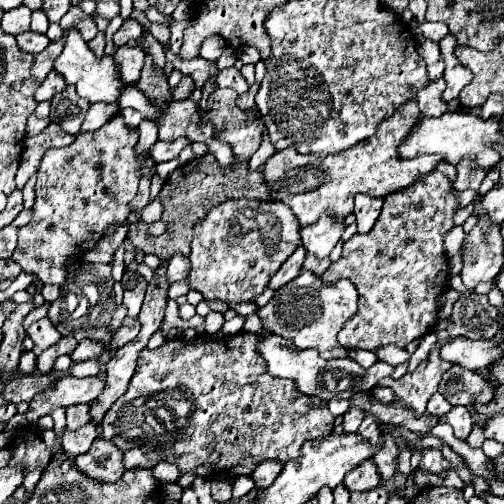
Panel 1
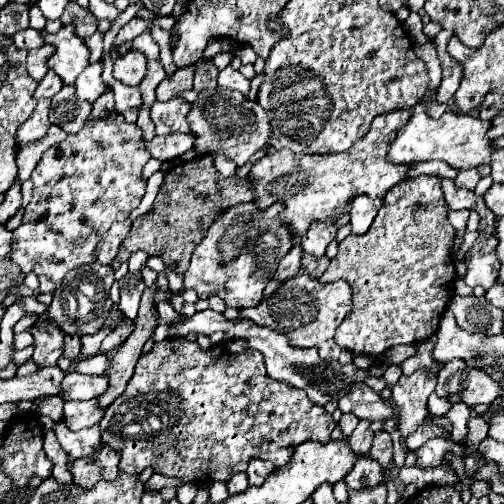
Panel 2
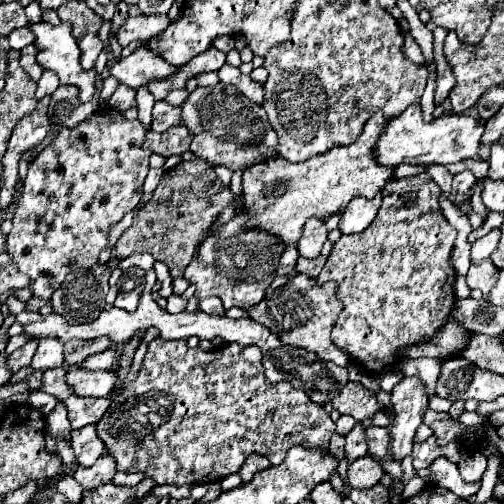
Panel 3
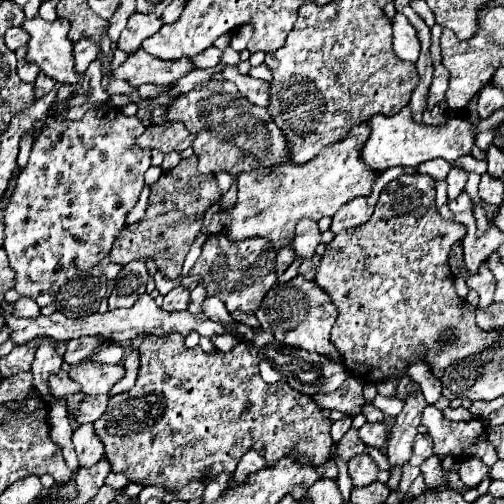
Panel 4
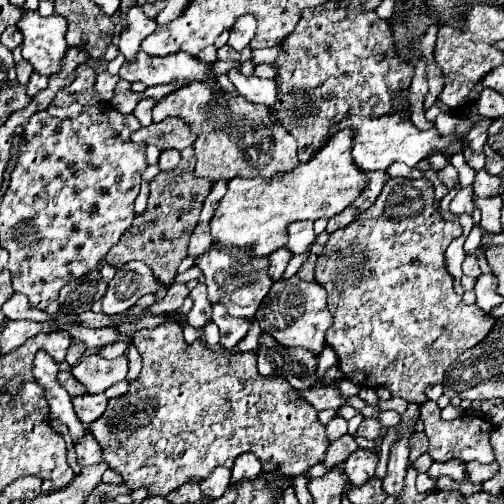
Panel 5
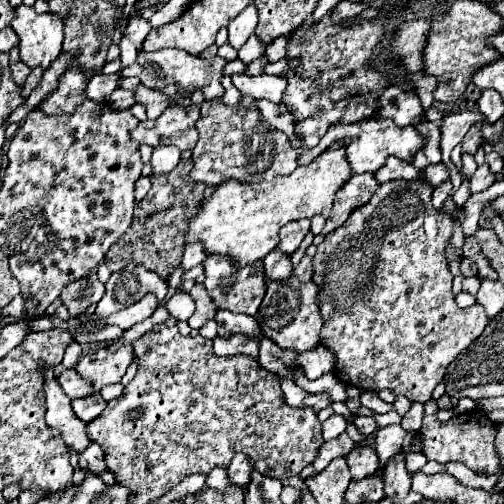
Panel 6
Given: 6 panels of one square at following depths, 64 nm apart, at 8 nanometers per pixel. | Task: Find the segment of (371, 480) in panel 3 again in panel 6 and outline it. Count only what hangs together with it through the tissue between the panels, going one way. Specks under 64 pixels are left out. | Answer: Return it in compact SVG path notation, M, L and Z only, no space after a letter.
M356 446L348 456L346 456L346 464L350 468L350 476L352 480L362 480L366 476L372 476L378 472L380 462L378 462L378 454L372 446Z

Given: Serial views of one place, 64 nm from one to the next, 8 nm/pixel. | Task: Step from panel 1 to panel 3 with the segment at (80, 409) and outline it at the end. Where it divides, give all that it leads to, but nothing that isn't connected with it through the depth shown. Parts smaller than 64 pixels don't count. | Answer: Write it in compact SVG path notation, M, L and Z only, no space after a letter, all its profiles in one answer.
M72 394L64 404L68 410L68 420L72 430L80 430L88 424L98 424L106 408L110 406L110 400L108 398L80 398Z

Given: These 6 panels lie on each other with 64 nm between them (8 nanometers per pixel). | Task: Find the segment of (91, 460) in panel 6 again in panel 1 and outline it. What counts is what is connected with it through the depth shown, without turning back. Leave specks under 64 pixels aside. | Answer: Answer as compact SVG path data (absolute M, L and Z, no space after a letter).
M86 424L84 428L78 428L78 430L66 430L62 440L64 440L64 450L68 456L78 456L78 454L84 454L90 450L92 442L96 440L98 432L96 432L96 426L94 424Z

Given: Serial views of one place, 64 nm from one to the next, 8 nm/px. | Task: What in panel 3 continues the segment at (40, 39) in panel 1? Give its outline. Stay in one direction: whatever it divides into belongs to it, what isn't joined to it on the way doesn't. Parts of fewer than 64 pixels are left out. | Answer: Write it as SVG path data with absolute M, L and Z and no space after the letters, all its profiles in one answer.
M18 28L18 30L14 30L14 32L8 36L8 40L10 40L10 46L12 46L14 50L22 50L22 48L34 44L34 36L32 36L30 28Z

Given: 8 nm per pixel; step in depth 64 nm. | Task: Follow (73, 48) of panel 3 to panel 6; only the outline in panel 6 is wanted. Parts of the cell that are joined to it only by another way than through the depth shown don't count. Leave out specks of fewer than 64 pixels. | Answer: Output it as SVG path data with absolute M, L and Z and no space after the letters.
M22 4L16 8L12 28L20 36L20 60L30 68L42 66L46 70L62 52L64 22L56 14L38 14Z

